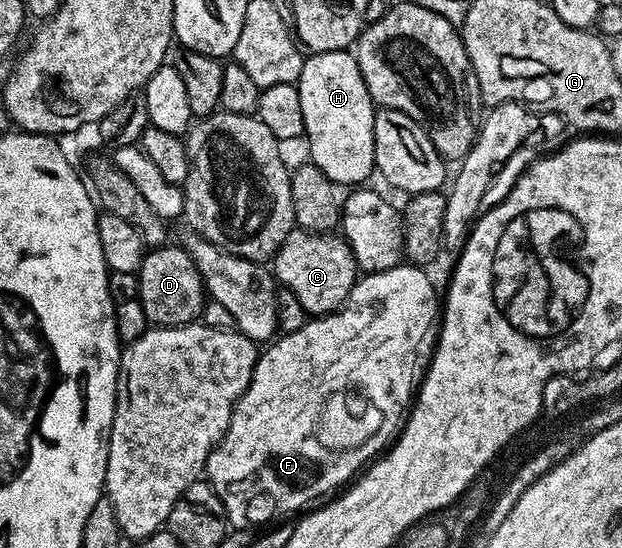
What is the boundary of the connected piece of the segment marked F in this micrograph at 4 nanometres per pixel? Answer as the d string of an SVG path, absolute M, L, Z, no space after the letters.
M403 264L384 272L362 274L358 281L354 283L352 292L346 297L345 302L333 314L311 317L304 324L304 328L300 328L291 334L282 334L275 337L259 353L258 363L252 372L252 380L234 406L234 411L228 424L228 432L223 436L217 448L208 456L204 471L205 481L210 483L210 487L216 492L216 496L222 502L222 507L226 510L226 517L231 527L258 526L261 522L270 521L270 523L273 523L275 521L273 518L277 514L290 514L293 510L298 509L298 511L301 511L303 508L325 499L327 497L325 494L329 490L334 490L337 486L342 485L342 487L345 487L371 459L381 455L391 445L392 439L399 433L400 427L407 417L408 407L415 397L416 378L414 382L414 373L418 370L418 357L421 354L427 353L426 355L429 355L431 353L431 343L436 338L436 319L439 317L439 314L440 294L433 290L431 284L428 284L423 267Z

